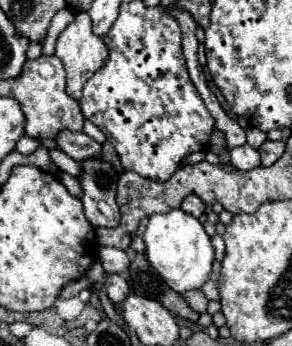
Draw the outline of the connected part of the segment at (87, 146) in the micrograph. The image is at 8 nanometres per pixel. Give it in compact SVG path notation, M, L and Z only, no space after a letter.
M61 131L55 137L57 145L61 151L65 151L69 157L75 161L85 161L85 159L97 159L101 157L101 145L85 135L83 131Z

